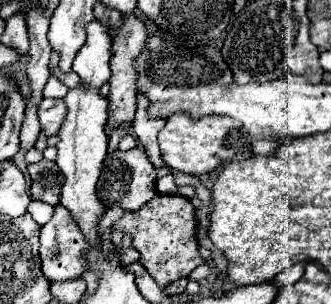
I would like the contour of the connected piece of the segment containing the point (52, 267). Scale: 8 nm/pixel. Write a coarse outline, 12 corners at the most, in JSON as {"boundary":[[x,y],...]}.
{"boundary":[[58,204],[40,228],[42,274],[50,282],[80,278],[88,244]]}

